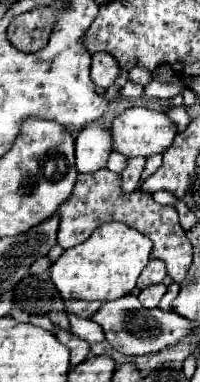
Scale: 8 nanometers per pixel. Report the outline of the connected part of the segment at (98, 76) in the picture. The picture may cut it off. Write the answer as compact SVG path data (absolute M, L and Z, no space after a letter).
M96 52L92 54L92 62L90 62L90 78L96 86L100 88L108 88L114 84L116 76L120 72L120 66L116 62L116 58L112 58L112 54L108 52Z

